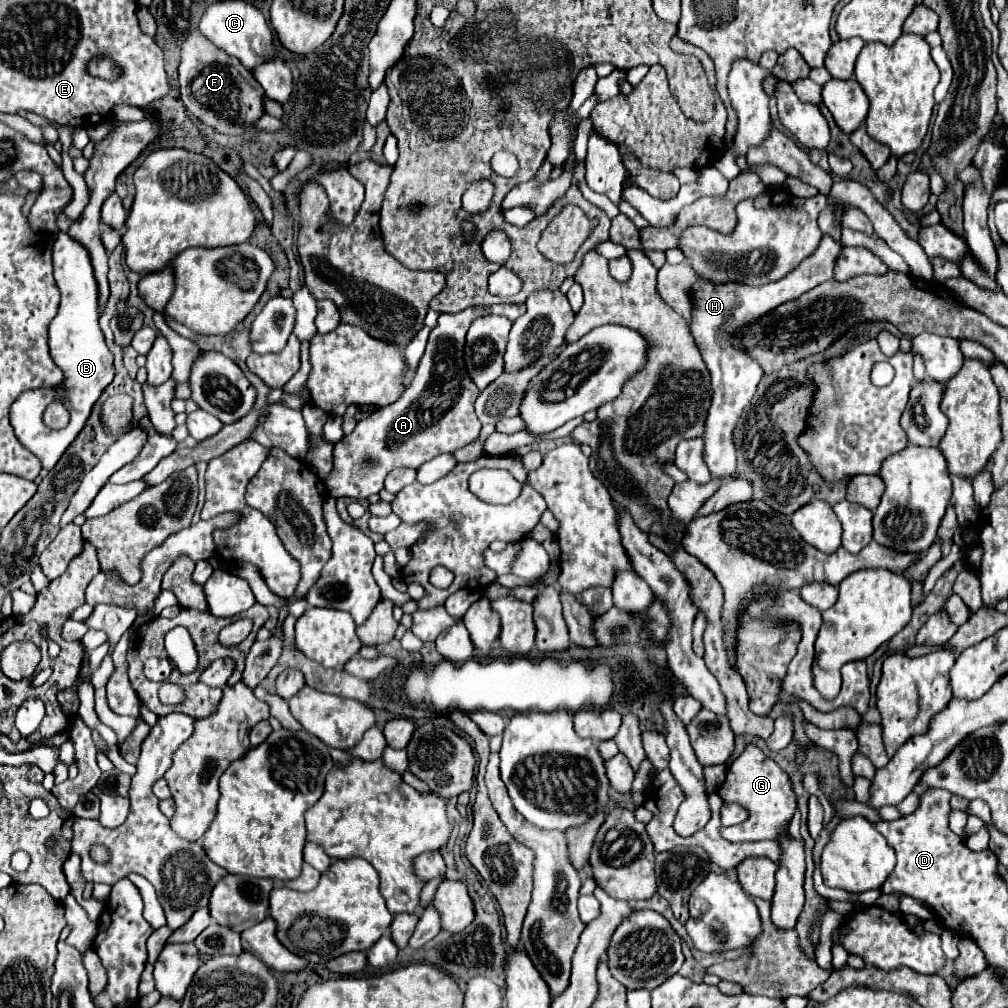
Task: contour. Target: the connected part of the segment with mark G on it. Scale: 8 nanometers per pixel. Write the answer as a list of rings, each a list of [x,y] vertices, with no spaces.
[[[748,744],[746,750],[728,766],[726,780],[720,786],[718,796],[724,802],[742,804],[750,812],[746,822],[720,830],[722,836],[730,842],[778,840],[778,836],[786,832],[788,822],[790,822],[790,818],[794,816],[794,810],[796,810],[794,792],[792,792],[792,784],[790,784],[788,774],[754,744]]]

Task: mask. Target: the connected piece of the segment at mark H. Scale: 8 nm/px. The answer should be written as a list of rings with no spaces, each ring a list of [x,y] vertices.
[[[824,236],[818,250],[808,256],[796,270],[792,270],[788,276],[784,276],[778,282],[770,282],[768,286],[746,286],[738,282],[726,282],[716,284],[706,278],[700,278],[690,288],[692,298],[692,318],[690,318],[690,330],[694,334],[694,340],[700,348],[700,354],[710,370],[712,376],[712,406],[706,420],[706,432],[704,432],[704,462],[710,468],[712,478],[722,478],[726,474],[734,474],[736,470],[736,446],[734,446],[734,428],[742,416],[742,412],[750,406],[756,386],[762,378],[762,368],[742,350],[734,350],[734,346],[728,340],[726,330],[744,326],[746,322],[752,322],[776,306],[796,300],[804,292],[816,288],[818,284],[834,278],[834,260],[838,258],[842,246],[836,244],[830,236]]]

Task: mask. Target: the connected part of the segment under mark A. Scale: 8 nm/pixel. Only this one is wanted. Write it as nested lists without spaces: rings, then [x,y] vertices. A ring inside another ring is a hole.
[[[496,304],[466,308],[458,314],[442,314],[438,318],[438,324],[430,332],[430,340],[416,376],[412,378],[400,400],[386,408],[374,410],[368,418],[356,424],[350,436],[334,444],[334,466],[330,476],[326,478],[326,488],[330,490],[328,494],[334,498],[368,498],[384,488],[384,478],[394,468],[418,468],[442,452],[454,452],[474,442],[482,428],[474,414],[474,402],[480,390],[466,374],[466,332],[478,316],[500,314],[516,320],[524,312],[524,304]]]

